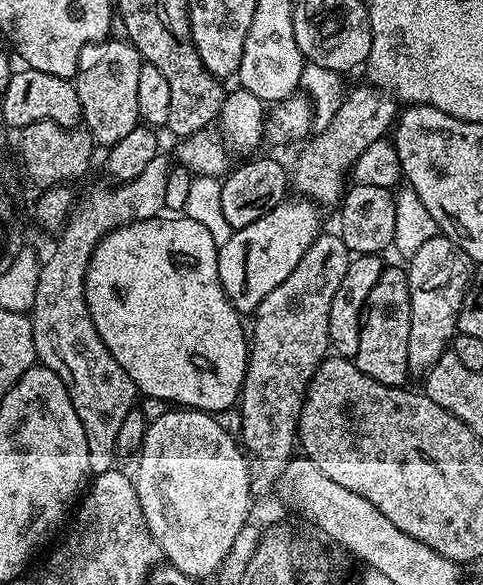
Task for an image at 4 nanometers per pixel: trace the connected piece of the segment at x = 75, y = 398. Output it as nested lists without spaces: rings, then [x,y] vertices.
[[[157,157],[129,183],[113,186],[113,191],[100,187],[90,192],[81,203],[79,200],[59,232],[56,252],[41,262],[38,273],[37,293],[30,310],[36,358],[62,377],[62,385],[66,385],[66,393],[70,393],[74,413],[78,413],[78,421],[82,421],[82,429],[86,433],[93,476],[113,470],[115,463],[112,462],[118,459],[118,429],[133,411],[138,392],[130,377],[126,377],[122,365],[110,357],[110,349],[102,345],[98,329],[94,329],[84,296],[84,278],[102,236],[139,219],[155,219],[165,210],[164,194],[169,170],[170,163],[164,157]]]

